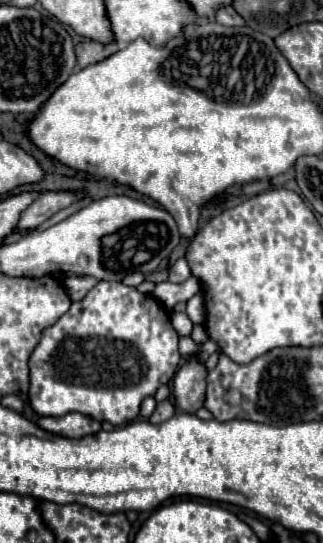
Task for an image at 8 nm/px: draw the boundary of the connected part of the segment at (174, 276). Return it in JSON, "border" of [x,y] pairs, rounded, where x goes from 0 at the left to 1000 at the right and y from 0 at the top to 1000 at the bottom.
{"border":[[[554,475],[523,497],[523,519],[573,519],[585,508],[591,508],[591,497],[573,475]]]}

